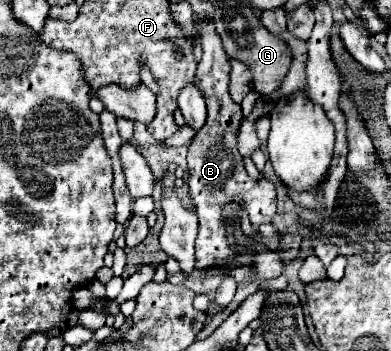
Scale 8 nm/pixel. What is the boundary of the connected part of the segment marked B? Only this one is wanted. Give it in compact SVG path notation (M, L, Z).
M204 22L200 36L204 56L198 62L196 76L200 80L200 88L204 88L208 118L192 138L192 144L188 146L188 188L190 198L194 202L194 212L200 222L196 238L196 268L208 268L238 258L236 246L232 246L228 240L228 218L224 216L226 204L230 204L234 196L240 194L248 210L248 220L252 228L258 230L262 224L272 222L276 214L276 190L272 182L252 180L244 170L242 154L238 152L238 130L242 122L242 110L240 104L236 104L228 92L230 84L228 56L220 44L220 38L216 36L216 30L212 28L212 22Z

